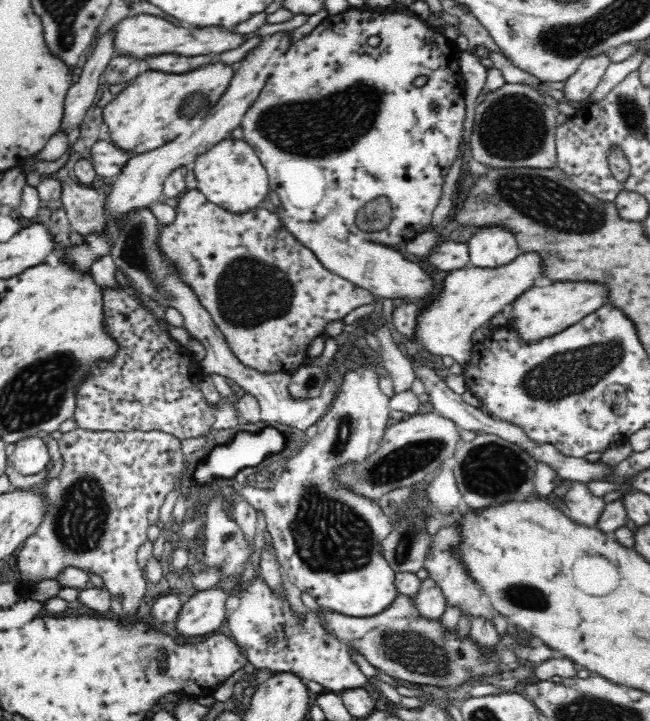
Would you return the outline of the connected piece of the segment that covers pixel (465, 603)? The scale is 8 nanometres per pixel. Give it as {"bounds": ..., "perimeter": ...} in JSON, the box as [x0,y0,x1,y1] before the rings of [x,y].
{"bounds":[422,526,494,624],"perimeter":[[[444,526],[435,535],[432,548],[426,556],[426,561],[422,564],[422,568],[427,572],[427,578],[432,579],[440,587],[440,591],[442,591],[442,595],[446,599],[447,607],[457,606],[460,609],[460,618],[466,617],[471,622],[474,618],[484,618],[487,622],[493,624],[494,614],[492,614],[492,608],[482,604],[480,587],[470,579],[470,575],[464,571],[464,567],[451,554],[450,547],[459,544],[458,529],[455,526]]]}

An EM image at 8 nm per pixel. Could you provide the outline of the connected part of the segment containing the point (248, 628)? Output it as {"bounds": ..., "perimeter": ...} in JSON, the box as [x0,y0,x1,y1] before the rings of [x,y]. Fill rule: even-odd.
{"bounds":[228,579,367,693],"perimeter":[[[264,579],[248,582],[246,590],[238,597],[238,609],[228,618],[228,630],[233,641],[242,648],[249,668],[288,671],[304,682],[314,681],[332,693],[366,687],[367,677],[350,661],[346,643],[328,635],[315,614],[306,614],[304,622],[299,624],[286,599],[272,595]]]}

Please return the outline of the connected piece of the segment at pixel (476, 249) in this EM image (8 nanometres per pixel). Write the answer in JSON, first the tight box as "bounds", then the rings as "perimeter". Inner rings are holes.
{"bounds":[467,227,520,268],"perimeter":[[[482,227],[467,242],[469,266],[496,268],[510,264],[520,249],[510,231],[502,227]]]}

